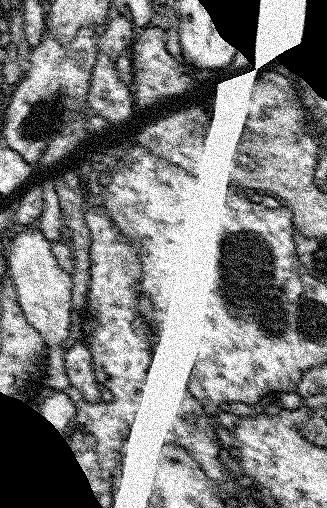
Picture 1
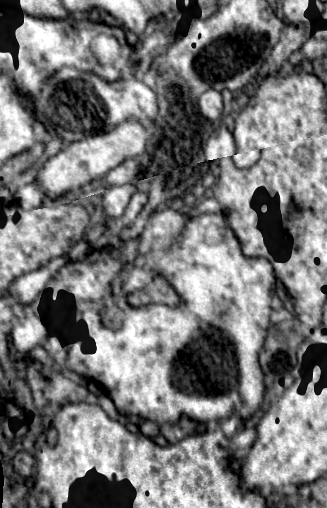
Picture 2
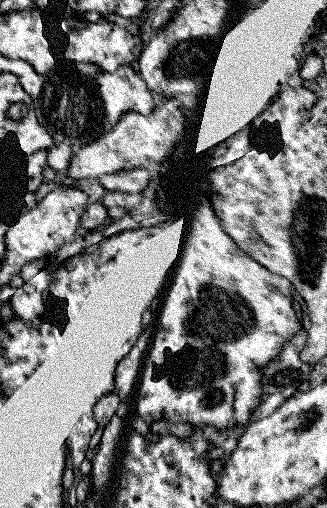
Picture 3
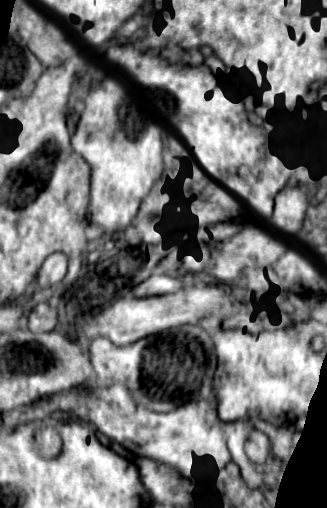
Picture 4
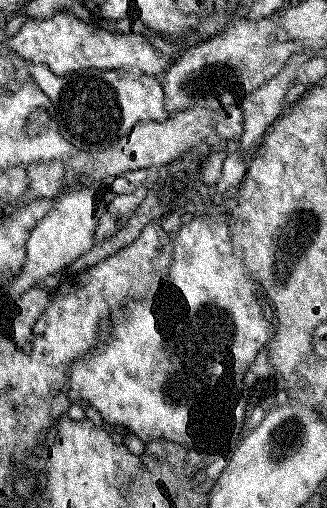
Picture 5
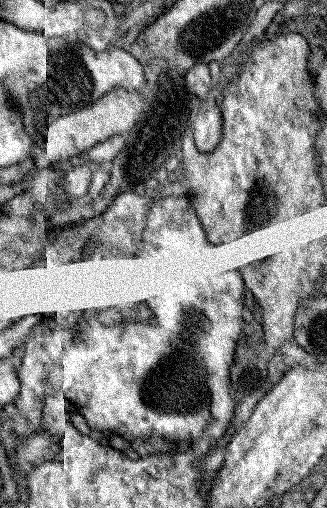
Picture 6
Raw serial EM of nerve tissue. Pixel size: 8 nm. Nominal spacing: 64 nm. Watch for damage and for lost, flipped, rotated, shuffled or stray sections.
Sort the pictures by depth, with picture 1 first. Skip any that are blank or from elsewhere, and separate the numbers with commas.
1, 5, 3, 4, 6, 2

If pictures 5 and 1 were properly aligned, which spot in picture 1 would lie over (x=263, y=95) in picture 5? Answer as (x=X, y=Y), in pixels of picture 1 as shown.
(x=102, y=87)

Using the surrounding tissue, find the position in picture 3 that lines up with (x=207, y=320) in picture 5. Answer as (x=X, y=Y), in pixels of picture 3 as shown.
(x=214, y=302)

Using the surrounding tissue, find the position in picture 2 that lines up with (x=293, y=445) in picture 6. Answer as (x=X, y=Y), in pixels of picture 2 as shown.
(x=323, y=435)

